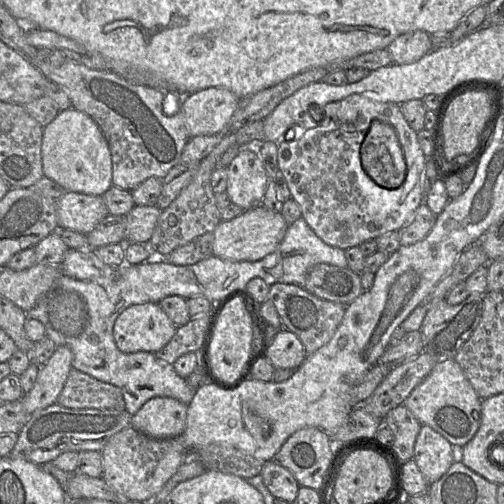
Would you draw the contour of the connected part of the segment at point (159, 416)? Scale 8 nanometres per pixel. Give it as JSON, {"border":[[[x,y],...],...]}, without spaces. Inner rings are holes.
{"border":[[[170,397],[149,399],[131,418],[131,427],[155,439],[180,436],[188,405]]]}

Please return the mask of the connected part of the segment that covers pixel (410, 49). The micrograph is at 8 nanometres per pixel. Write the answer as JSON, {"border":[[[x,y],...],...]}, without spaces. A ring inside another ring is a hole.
{"border":[[[425,31],[407,32],[396,37],[386,48],[393,64],[410,64],[433,50],[433,36]]]}

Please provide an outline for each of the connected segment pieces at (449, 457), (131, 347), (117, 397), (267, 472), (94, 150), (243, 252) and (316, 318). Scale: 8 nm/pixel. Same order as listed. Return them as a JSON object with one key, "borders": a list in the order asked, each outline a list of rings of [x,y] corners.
{"borders":[[[[422,425],[414,444],[414,457],[429,484],[440,479],[453,460],[452,444],[428,425]]],[[[158,303],[137,304],[117,317],[113,337],[123,353],[155,353],[172,339],[176,328]]],[[[72,368],[57,398],[60,406],[73,409],[124,410],[121,390],[112,384]]],[[[270,460],[264,462],[260,475],[275,498],[295,503],[300,485],[290,470]]],[[[68,108],[43,128],[41,145],[45,177],[67,192],[102,196],[112,186],[112,161],[108,142],[96,122],[86,113]]],[[[263,205],[244,211],[241,215],[221,221],[214,229],[212,255],[232,261],[258,261],[275,251],[284,238],[288,224],[281,212]]],[[[296,284],[271,285],[267,300],[274,304],[281,318],[282,328],[299,337],[304,345],[306,357],[330,341],[346,310],[346,305],[320,299],[309,293],[303,286]]]]}

